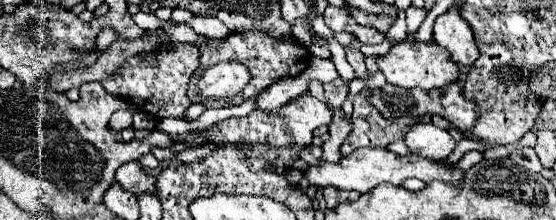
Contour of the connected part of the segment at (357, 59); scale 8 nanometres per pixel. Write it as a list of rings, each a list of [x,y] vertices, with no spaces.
[[[344,46],[344,50],[346,50],[346,60],[348,60],[350,66],[354,68],[356,76],[358,76],[360,80],[370,78],[370,76],[366,74],[366,66],[364,66],[364,56],[362,56],[362,52],[360,52],[360,50],[352,50],[350,46]]]

